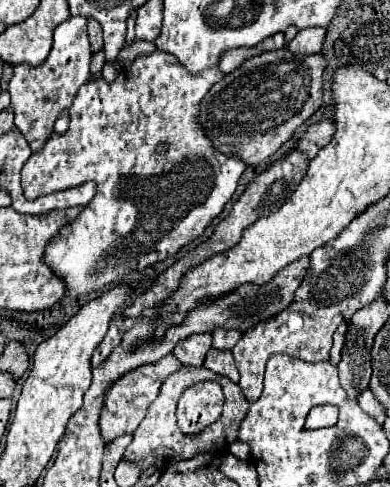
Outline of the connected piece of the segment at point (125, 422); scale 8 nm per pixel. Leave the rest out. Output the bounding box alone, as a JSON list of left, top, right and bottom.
[100,353,180,443]

